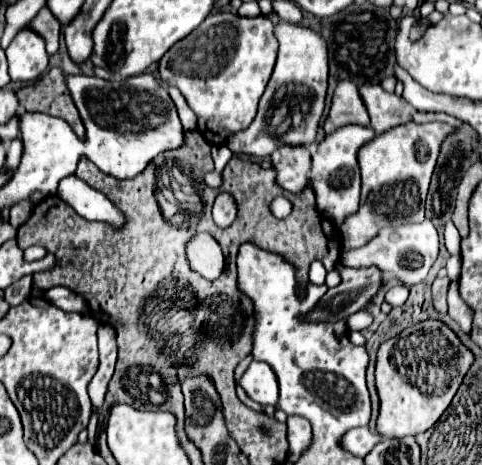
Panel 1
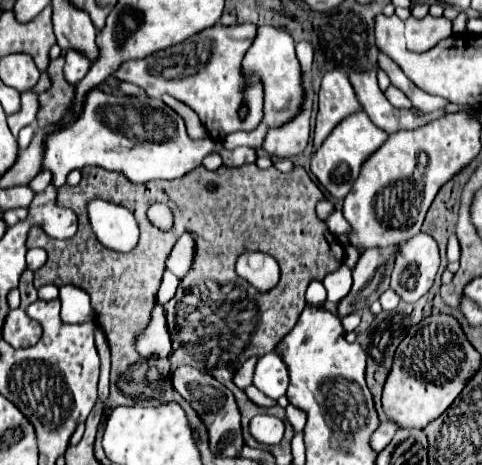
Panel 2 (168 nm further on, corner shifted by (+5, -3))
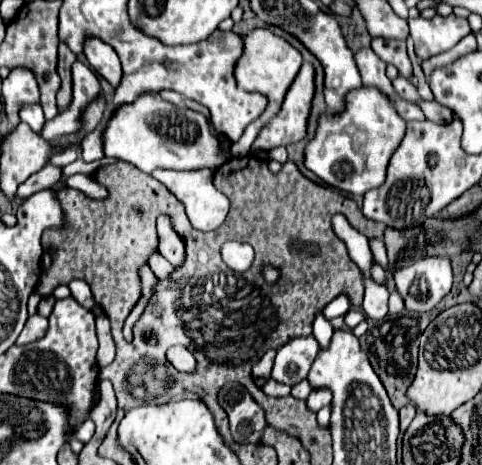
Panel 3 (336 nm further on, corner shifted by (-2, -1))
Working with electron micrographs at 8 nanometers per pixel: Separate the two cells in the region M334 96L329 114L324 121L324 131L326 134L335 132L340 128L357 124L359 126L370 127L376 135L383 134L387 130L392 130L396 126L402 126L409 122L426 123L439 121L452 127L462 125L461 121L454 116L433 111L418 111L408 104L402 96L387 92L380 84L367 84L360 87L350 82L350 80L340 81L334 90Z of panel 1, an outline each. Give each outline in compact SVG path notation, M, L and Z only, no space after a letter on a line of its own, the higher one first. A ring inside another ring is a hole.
M344 80L340 81L334 91L331 109L324 121L325 133L333 133L350 124L370 127L369 113L361 99L358 86L350 80Z
M367 84L358 87L361 99L367 107L370 128L376 135L392 130L409 122L426 123L439 121L452 127L462 125L454 116L433 111L418 111L402 96L387 92L380 84Z

